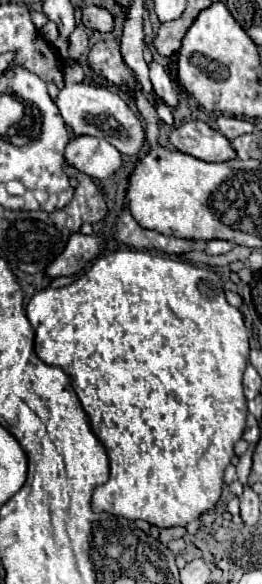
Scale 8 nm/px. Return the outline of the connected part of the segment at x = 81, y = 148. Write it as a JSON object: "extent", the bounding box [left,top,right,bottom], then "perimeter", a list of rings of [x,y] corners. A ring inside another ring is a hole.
{"extent":[64,135,122,179],"perimeter":[[[80,135],[78,139],[70,141],[64,157],[70,165],[92,179],[106,179],[122,165],[122,155],[114,145],[88,135]]]}

